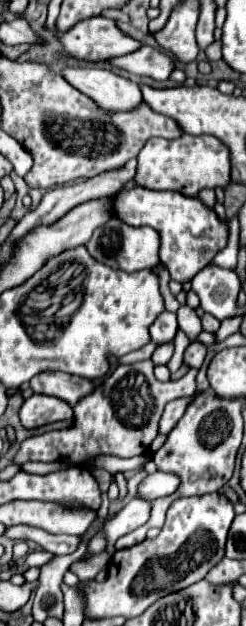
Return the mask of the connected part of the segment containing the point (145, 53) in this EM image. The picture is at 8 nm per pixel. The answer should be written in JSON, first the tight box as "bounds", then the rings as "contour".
{"bounds":[107,47,173,81],"contour":[[[139,47],[139,51],[133,51],[131,55],[121,55],[107,61],[113,67],[125,69],[131,75],[149,77],[155,81],[167,81],[167,77],[173,71],[173,61],[169,55],[153,49],[153,47]]]}

